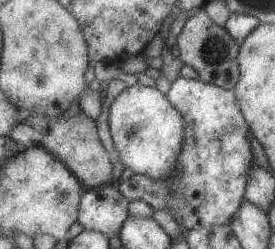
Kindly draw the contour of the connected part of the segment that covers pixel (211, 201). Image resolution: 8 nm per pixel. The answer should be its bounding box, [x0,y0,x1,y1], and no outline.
[116,76,254,231]

